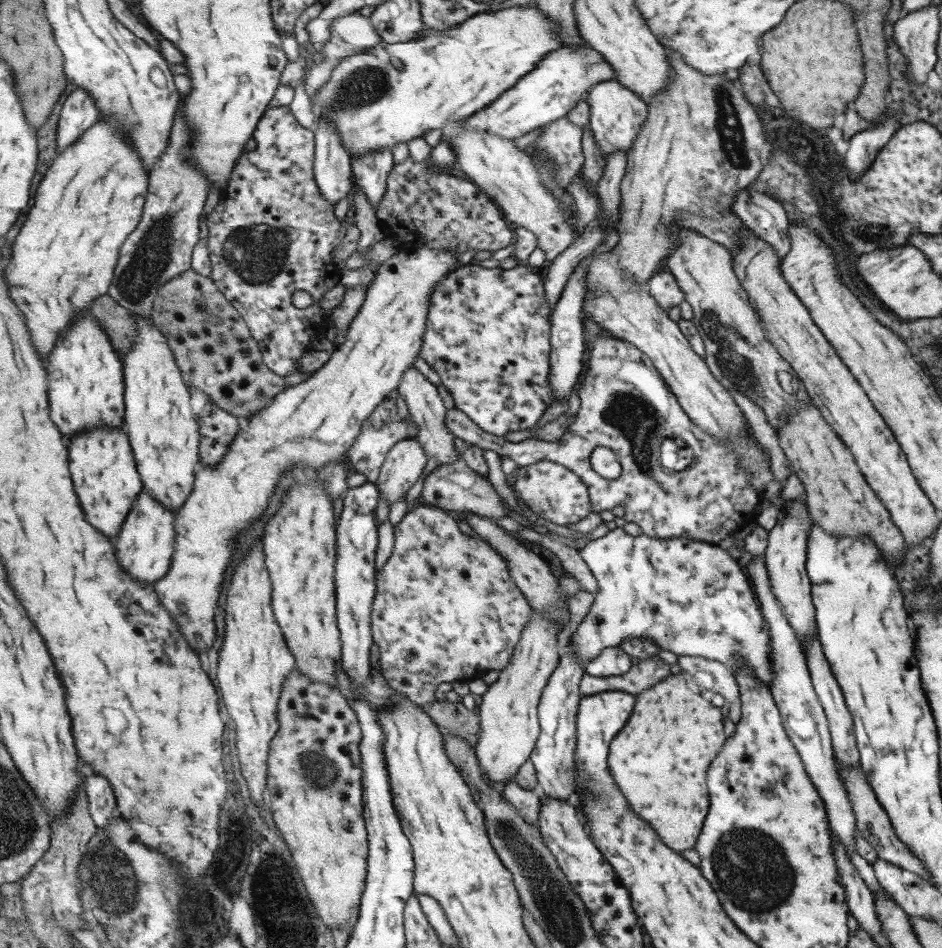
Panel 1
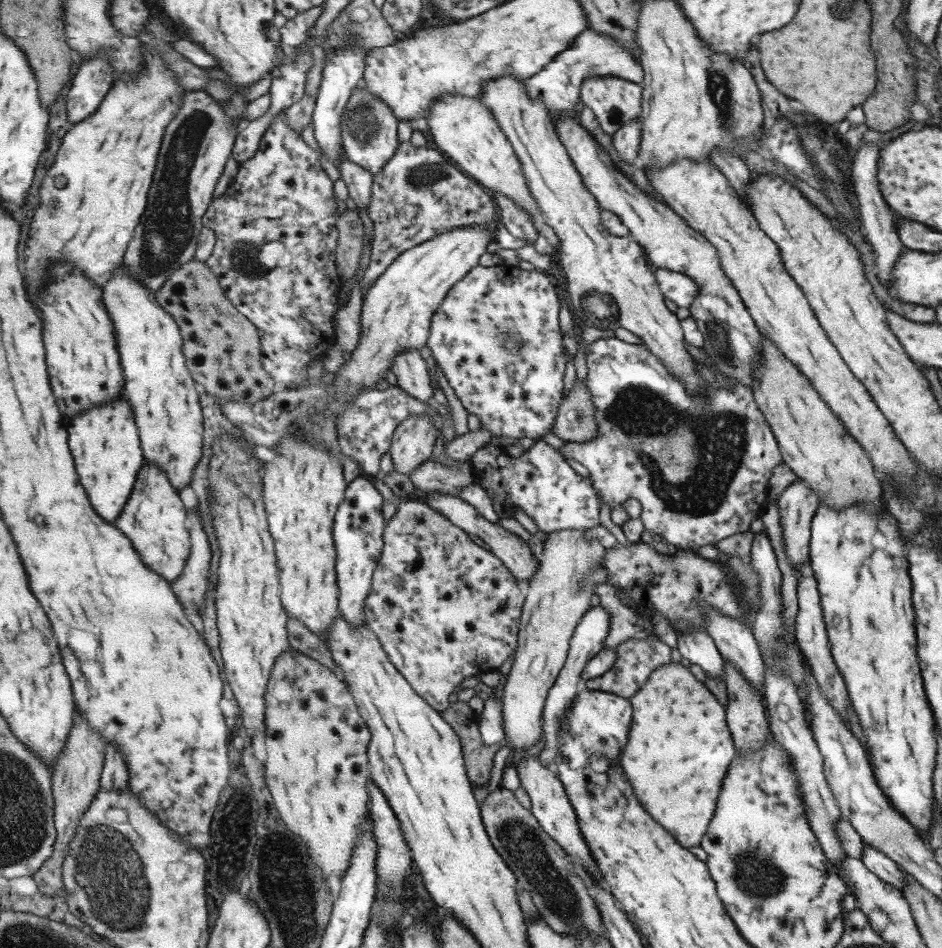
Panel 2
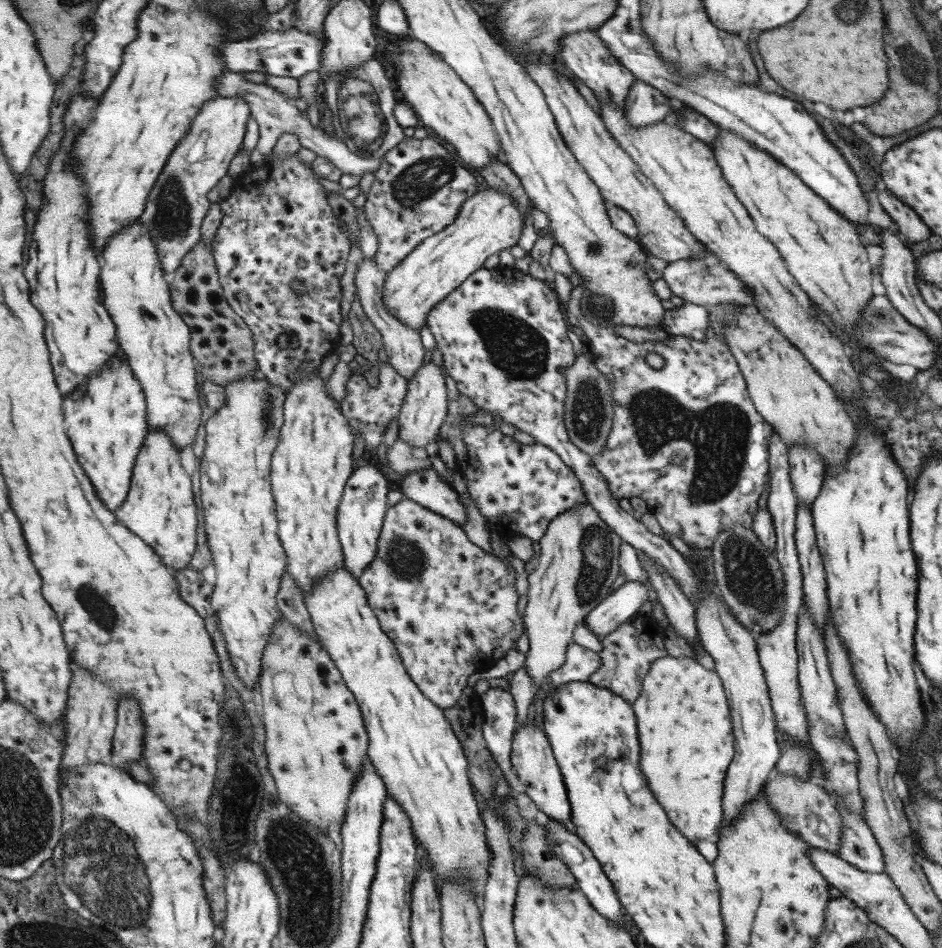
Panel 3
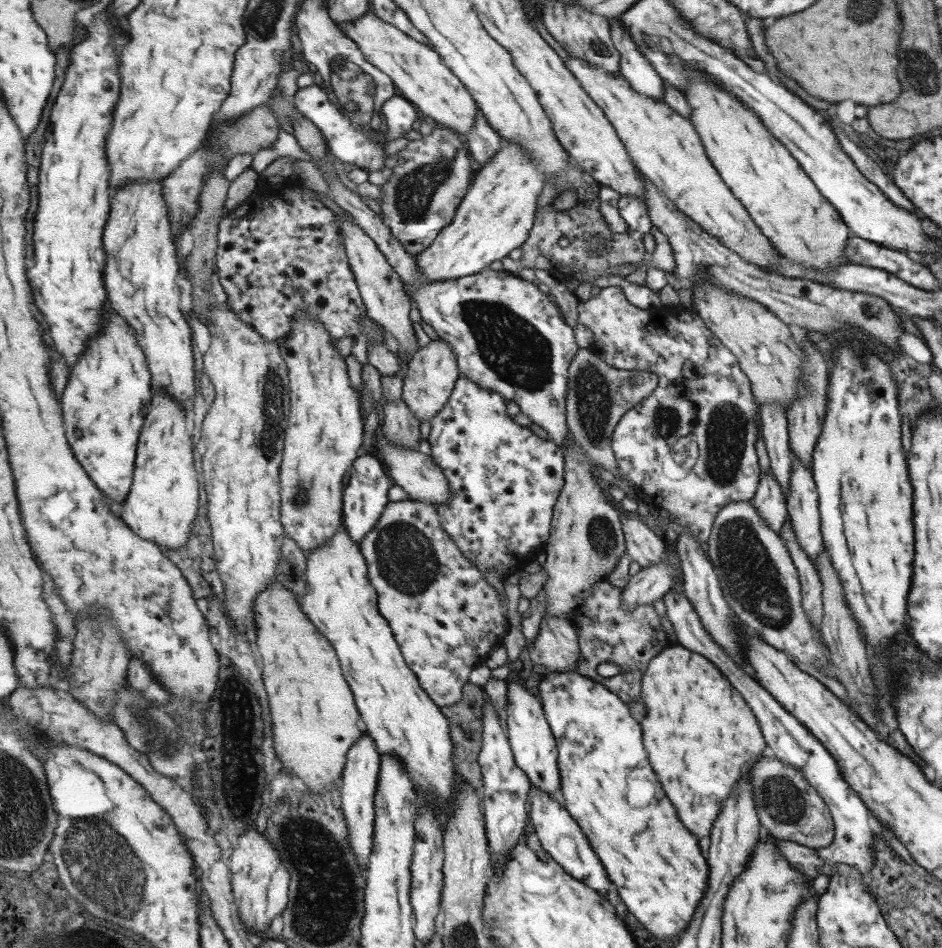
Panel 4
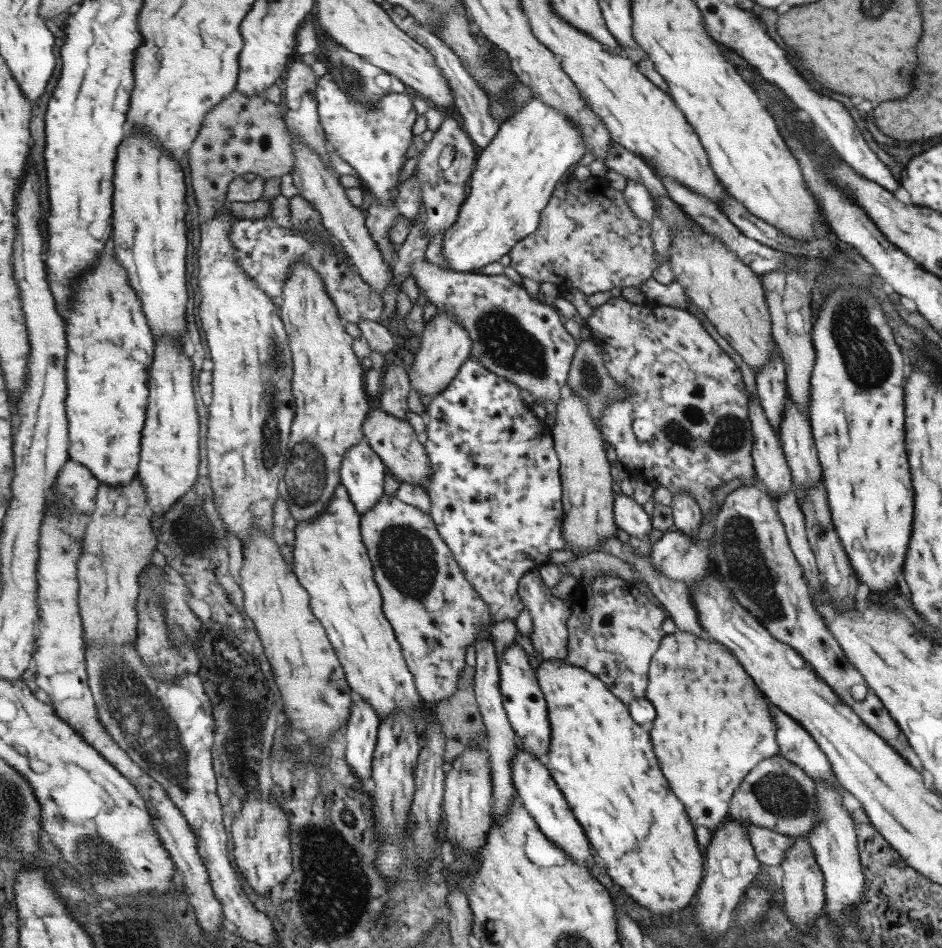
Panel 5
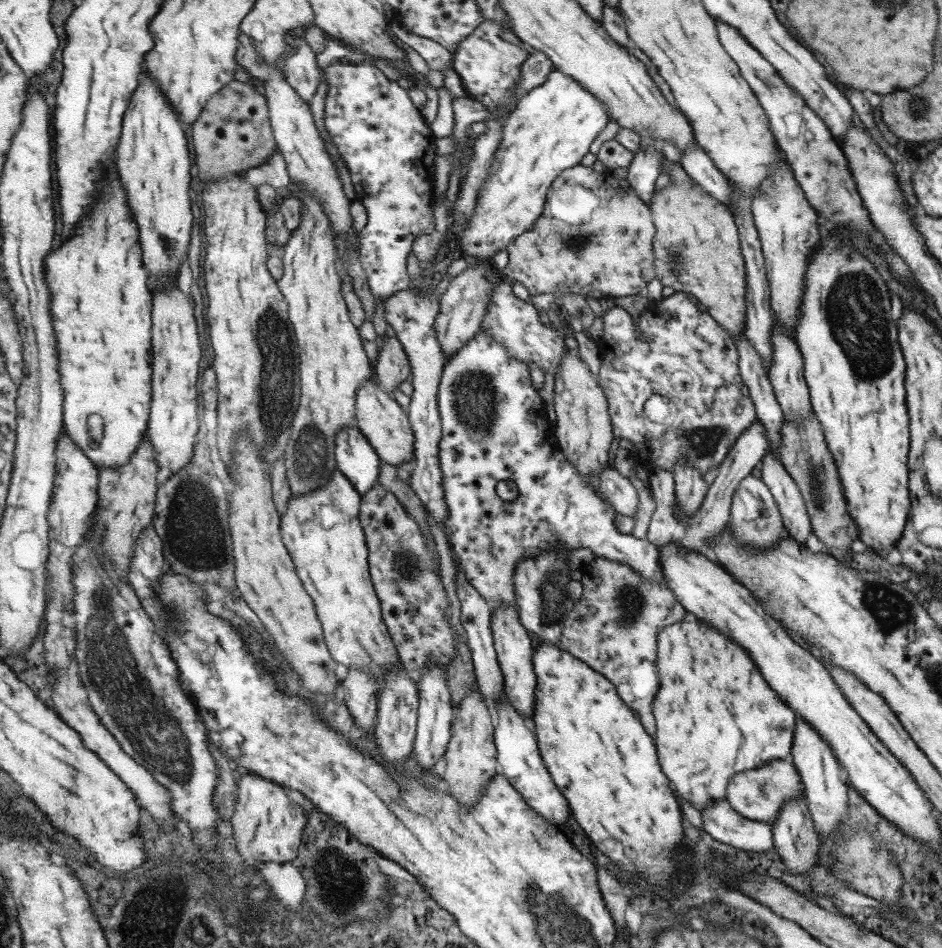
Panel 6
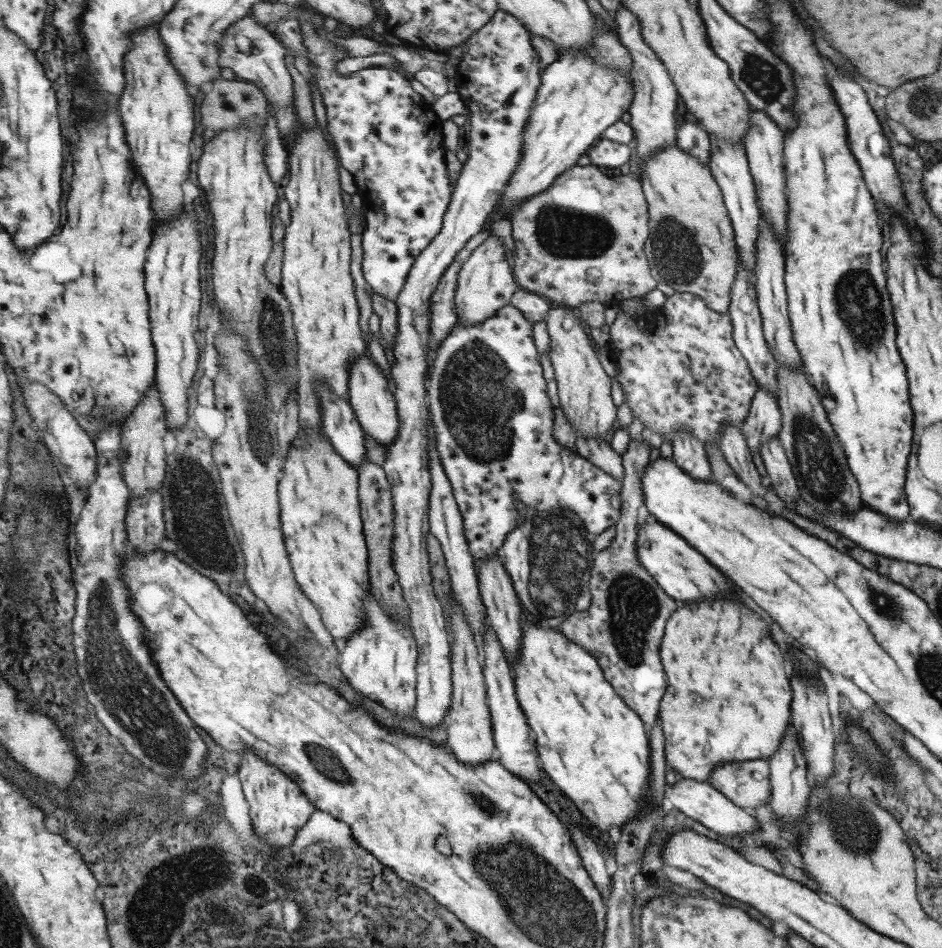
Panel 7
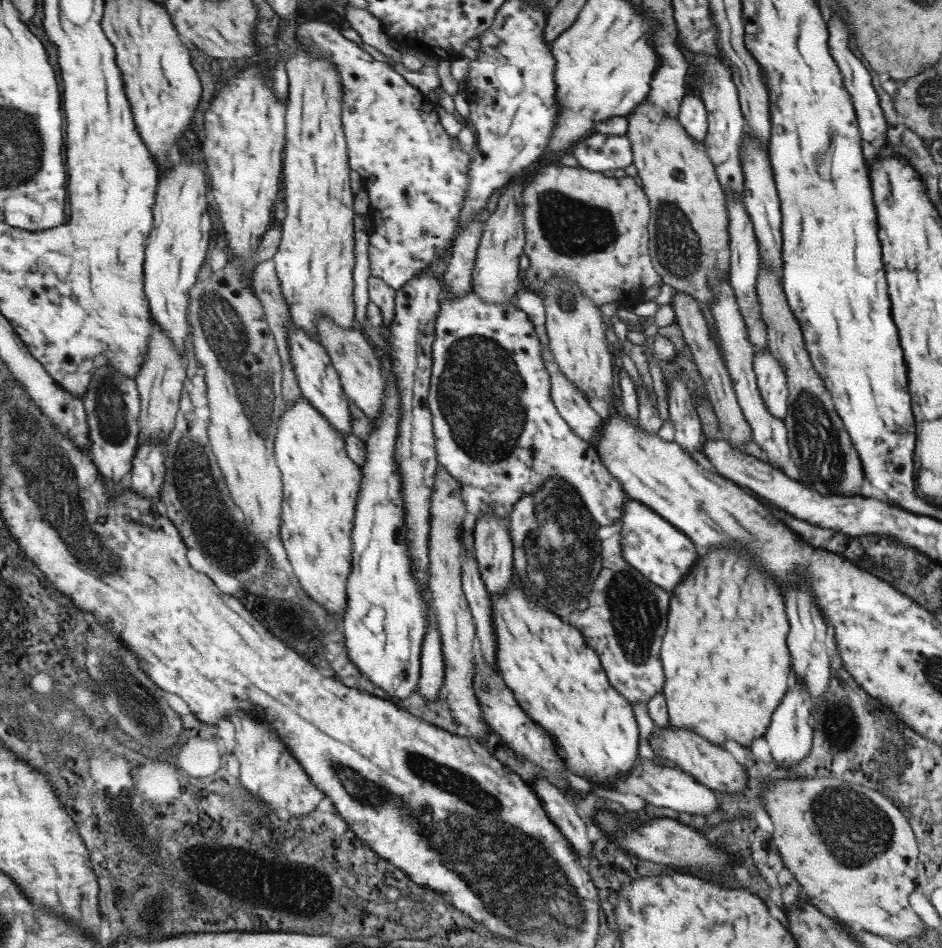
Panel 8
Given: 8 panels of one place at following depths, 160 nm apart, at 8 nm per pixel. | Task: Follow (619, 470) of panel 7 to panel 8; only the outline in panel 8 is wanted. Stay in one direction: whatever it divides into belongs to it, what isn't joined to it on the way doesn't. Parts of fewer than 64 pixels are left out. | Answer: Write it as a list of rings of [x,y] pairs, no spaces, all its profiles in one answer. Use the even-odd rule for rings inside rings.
[[[542,351],[545,366],[547,366],[547,372],[551,376],[552,380],[552,397],[554,403],[557,405],[561,416],[567,421],[567,424],[571,426],[573,432],[576,432],[581,438],[585,439],[593,446],[593,439],[602,432],[602,426],[604,426],[604,419],[589,406],[589,400],[584,392],[581,392],[567,377],[565,373],[561,371],[561,367],[557,365],[554,354],[550,351]]]

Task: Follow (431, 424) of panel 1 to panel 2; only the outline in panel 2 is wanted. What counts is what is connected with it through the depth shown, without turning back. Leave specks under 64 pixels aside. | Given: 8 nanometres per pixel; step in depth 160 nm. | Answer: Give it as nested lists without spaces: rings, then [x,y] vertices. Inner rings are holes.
[[[419,348],[404,350],[393,362],[391,371],[396,376],[397,385],[406,390],[411,396],[426,403],[432,400],[435,389],[431,384],[431,376],[429,376],[429,364],[424,359],[424,355],[421,354]]]

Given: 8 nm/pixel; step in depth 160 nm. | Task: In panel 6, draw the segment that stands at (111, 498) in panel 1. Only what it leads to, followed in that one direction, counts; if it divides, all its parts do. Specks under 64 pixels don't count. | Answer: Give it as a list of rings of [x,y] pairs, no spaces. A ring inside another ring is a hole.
[[[116,165],[109,170],[108,176],[104,181],[105,187],[102,190],[102,196],[98,198],[92,206],[88,216],[82,220],[78,230],[65,238],[59,248],[54,248],[48,254],[45,261],[46,281],[52,294],[51,310],[53,316],[53,324],[58,338],[58,346],[60,348],[60,373],[61,382],[64,387],[64,423],[66,432],[71,435],[85,454],[96,463],[99,468],[118,468],[125,466],[131,459],[136,450],[140,448],[141,442],[144,441],[148,432],[148,422],[152,410],[153,385],[152,377],[154,349],[152,343],[152,313],[154,293],[149,285],[149,271],[144,267],[144,250],[140,245],[140,226],[136,223],[135,214],[132,214],[132,207],[128,205],[128,194],[124,189],[124,183],[121,182],[119,170]],[[93,414],[99,414],[103,418],[101,422],[101,430],[91,428],[89,418]]]

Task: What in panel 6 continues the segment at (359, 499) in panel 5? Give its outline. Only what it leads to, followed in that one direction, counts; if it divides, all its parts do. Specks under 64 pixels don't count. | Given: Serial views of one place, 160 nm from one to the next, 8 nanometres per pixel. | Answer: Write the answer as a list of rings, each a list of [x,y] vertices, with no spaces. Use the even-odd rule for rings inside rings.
[[[357,426],[341,428],[336,439],[336,459],[338,470],[348,475],[348,479],[356,486],[360,493],[367,494],[375,485],[380,482],[382,458],[369,443],[367,436]]]

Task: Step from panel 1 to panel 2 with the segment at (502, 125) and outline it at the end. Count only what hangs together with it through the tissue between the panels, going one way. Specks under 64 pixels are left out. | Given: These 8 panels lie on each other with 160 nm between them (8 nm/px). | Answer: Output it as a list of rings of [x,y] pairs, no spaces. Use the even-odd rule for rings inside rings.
[[[587,29],[573,41],[571,48],[564,50],[551,64],[544,66],[540,73],[524,79],[524,82],[527,83],[528,94],[531,94],[533,99],[545,103],[548,112],[557,117],[564,113],[572,113],[582,104],[580,99],[584,82],[597,76],[613,76],[639,84],[643,81],[644,69],[636,60],[635,54],[632,54],[632,50],[620,46],[615,38]]]

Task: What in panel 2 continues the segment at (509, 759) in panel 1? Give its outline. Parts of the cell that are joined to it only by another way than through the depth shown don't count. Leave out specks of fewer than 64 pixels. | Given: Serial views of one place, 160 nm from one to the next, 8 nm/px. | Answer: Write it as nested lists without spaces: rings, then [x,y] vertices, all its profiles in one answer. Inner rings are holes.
[[[586,529],[557,530],[548,534],[543,542],[543,558],[540,569],[525,587],[526,603],[520,622],[520,641],[508,676],[500,685],[502,700],[503,728],[512,750],[529,750],[537,742],[541,742],[544,734],[544,706],[547,705],[549,691],[556,684],[568,660],[572,638],[576,626],[584,614],[591,609],[591,598],[595,596],[595,588],[601,584],[611,584],[608,570],[604,568],[605,553],[608,550],[597,539],[585,539]]]

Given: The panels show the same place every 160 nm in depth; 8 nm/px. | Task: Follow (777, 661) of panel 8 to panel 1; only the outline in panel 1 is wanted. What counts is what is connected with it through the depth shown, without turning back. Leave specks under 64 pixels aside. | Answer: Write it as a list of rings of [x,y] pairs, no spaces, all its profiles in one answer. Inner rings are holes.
[[[670,673],[661,682],[637,695],[637,714],[629,718],[629,726],[621,730],[621,738],[613,742],[613,754],[608,756],[613,778],[617,780],[617,786],[625,790],[625,798],[629,798],[633,812],[641,814],[649,826],[657,826],[655,831],[659,837],[675,851],[694,849],[701,832],[709,808],[705,770],[726,739],[721,720],[719,707],[689,690],[680,673]]]

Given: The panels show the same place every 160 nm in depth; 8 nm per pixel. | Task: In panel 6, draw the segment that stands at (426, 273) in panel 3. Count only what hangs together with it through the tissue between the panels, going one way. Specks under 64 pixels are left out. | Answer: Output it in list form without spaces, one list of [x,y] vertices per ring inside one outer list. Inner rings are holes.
[[[558,71],[549,74],[547,82],[534,88],[531,92],[528,92],[523,99],[514,108],[513,112],[508,118],[507,125],[504,126],[504,140],[500,142],[499,149],[496,150],[495,161],[492,162],[492,169],[489,171],[488,177],[485,178],[484,185],[480,188],[480,200],[477,201],[476,213],[473,213],[471,221],[468,222],[468,228],[460,234],[460,248],[462,252],[466,254],[467,259],[478,259],[489,261],[497,252],[505,250],[517,237],[529,232],[536,224],[539,217],[544,213],[545,205],[548,204],[548,194],[552,188],[552,184],[556,181],[556,178],[560,176],[564,170],[572,169],[574,166],[580,165],[583,162],[583,158],[591,152],[591,144],[593,140],[599,136],[599,132],[603,132],[605,124],[609,124],[610,114],[608,113],[608,106],[601,102],[601,99],[597,98],[596,94],[593,94],[591,90],[585,90],[584,86],[577,82],[575,78],[565,74],[563,71]]]

